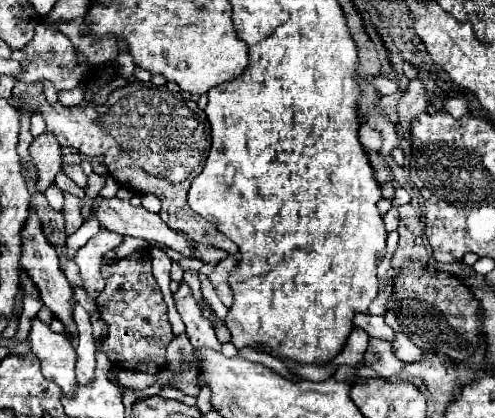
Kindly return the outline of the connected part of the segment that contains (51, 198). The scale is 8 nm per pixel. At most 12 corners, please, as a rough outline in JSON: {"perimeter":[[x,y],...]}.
{"perimeter":[[55,183],[45,197],[53,209],[63,209],[63,191]]}

